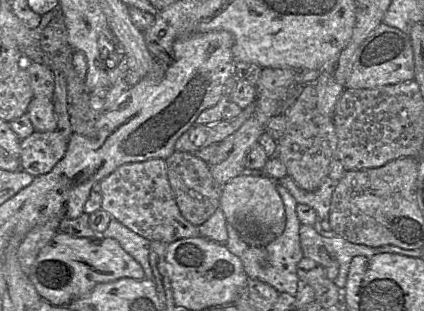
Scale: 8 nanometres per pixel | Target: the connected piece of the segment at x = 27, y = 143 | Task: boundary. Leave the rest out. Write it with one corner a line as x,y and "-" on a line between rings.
34,131
20,141
22,171
36,177
48,173
62,159
68,139
59,131

